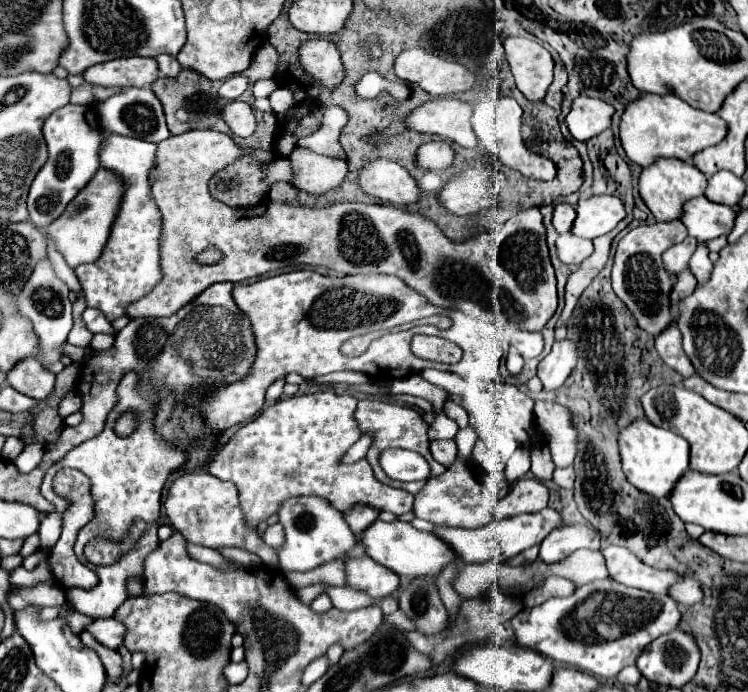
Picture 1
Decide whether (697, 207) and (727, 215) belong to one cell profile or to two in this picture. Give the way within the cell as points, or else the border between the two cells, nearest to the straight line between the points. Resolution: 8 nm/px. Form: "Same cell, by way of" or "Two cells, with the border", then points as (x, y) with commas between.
Same cell, by way of (713, 209)

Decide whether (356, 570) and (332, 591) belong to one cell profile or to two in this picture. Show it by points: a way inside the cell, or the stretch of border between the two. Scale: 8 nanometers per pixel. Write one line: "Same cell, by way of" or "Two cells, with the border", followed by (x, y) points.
Two cells, with the border (345, 585), (348, 588), (352, 588), (352, 590), (365, 592), (365, 595), (370, 596), (371, 599), (374, 599), (378, 602)

